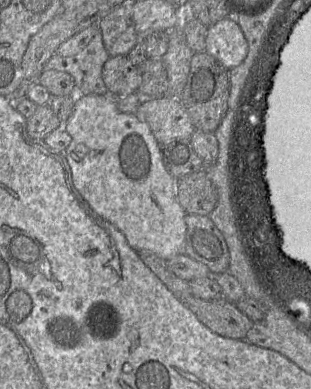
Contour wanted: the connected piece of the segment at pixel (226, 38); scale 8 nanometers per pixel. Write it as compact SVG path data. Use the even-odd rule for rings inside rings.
M228 16L208 27L205 51L231 69L246 58L248 43L240 26Z

